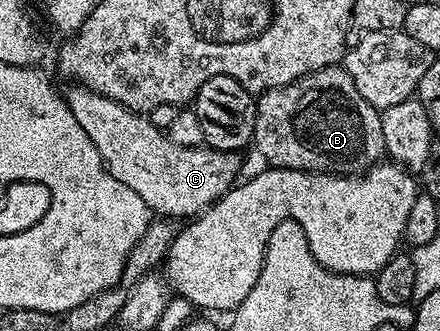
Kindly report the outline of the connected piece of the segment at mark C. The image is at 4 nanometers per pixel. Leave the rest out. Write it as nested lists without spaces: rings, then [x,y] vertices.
[[[80,84],[65,90],[64,100],[72,115],[76,115],[76,123],[84,127],[84,135],[92,139],[106,171],[120,179],[124,187],[132,187],[132,191],[144,199],[151,214],[168,219],[193,219],[220,200],[239,180],[242,161],[237,152],[209,147],[180,147],[180,143],[172,143],[169,135],[156,128],[149,116],[125,109],[120,103]]]

